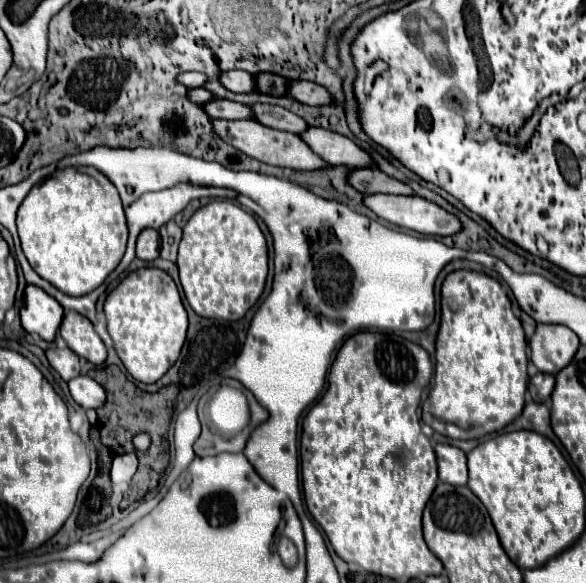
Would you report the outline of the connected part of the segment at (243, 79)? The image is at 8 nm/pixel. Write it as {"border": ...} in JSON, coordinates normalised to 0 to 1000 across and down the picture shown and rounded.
{"border":[[[396,120],[396,123],[382,123],[375,130],[379,144],[396,154],[396,158],[437,158],[437,130],[416,120]]]}

